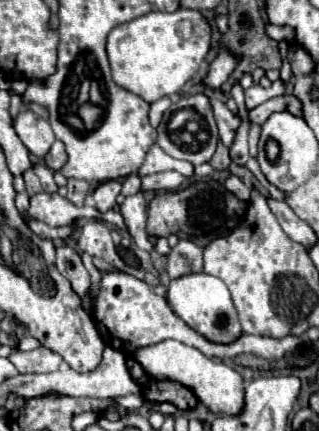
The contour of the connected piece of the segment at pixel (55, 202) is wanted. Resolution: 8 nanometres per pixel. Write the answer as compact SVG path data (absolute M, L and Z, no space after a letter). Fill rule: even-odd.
M58 192L56 194L36 194L30 198L30 218L42 220L48 226L68 226L78 218L96 218L113 224L118 229L126 230L124 220L117 210L109 210L102 214L95 207L88 205L74 206L68 198L62 198Z

